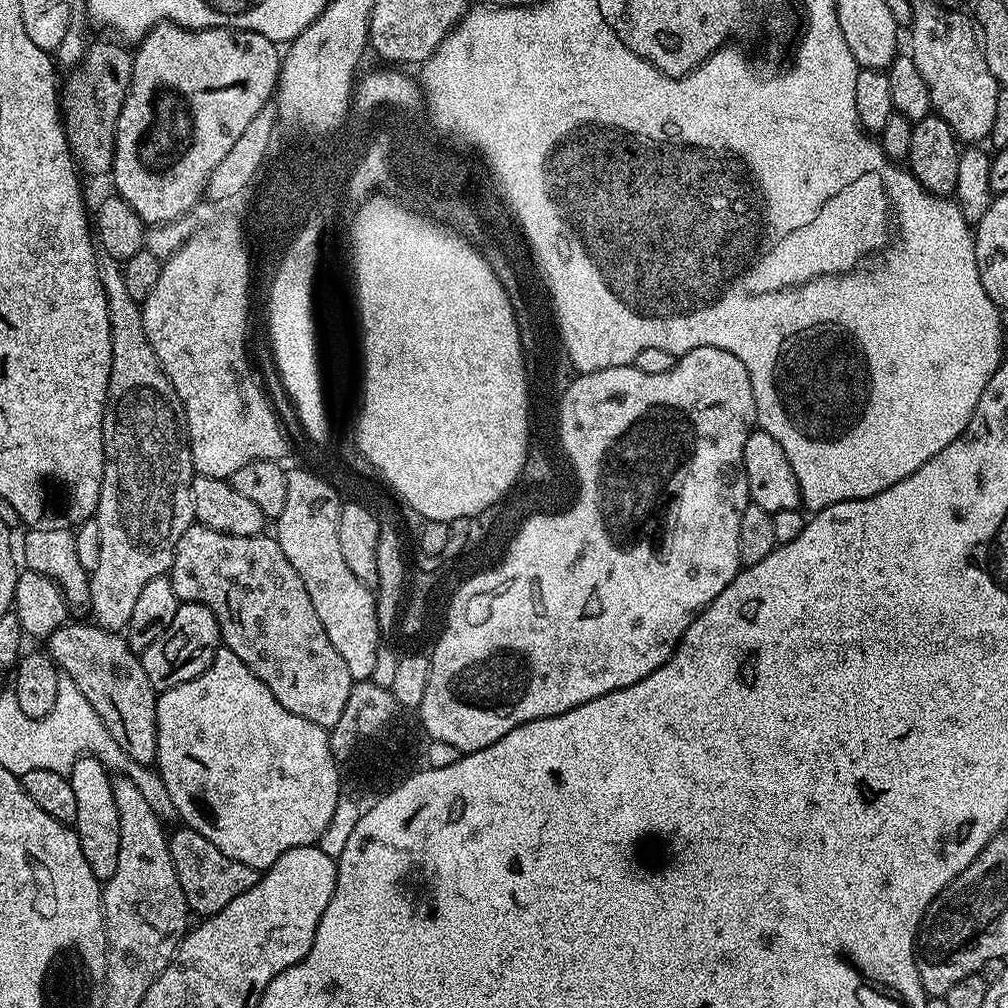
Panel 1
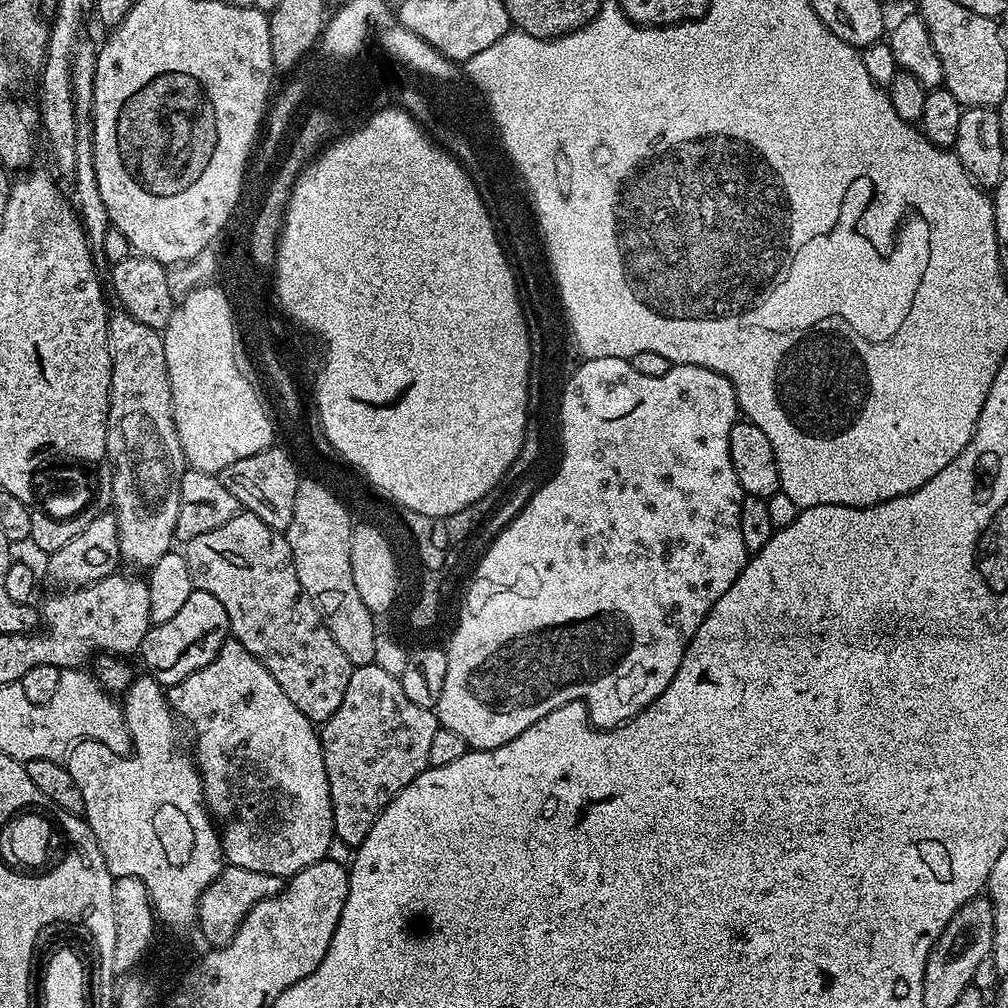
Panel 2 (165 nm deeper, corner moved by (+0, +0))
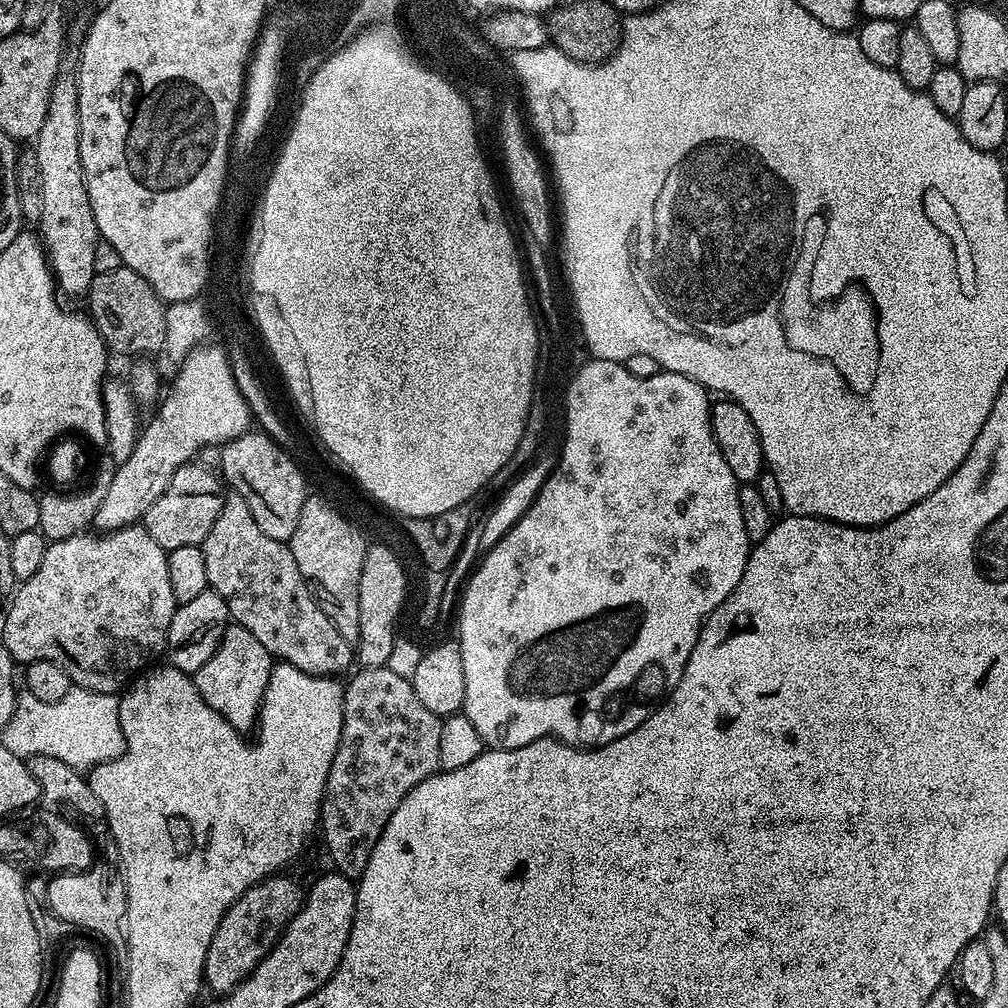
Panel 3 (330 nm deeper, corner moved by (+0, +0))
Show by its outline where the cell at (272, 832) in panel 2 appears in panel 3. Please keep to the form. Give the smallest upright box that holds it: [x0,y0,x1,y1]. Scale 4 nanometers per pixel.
[194,622,274,734]

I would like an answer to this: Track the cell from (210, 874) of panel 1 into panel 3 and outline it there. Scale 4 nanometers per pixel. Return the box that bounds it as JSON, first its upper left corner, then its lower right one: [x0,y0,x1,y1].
[204,874,305,994]

